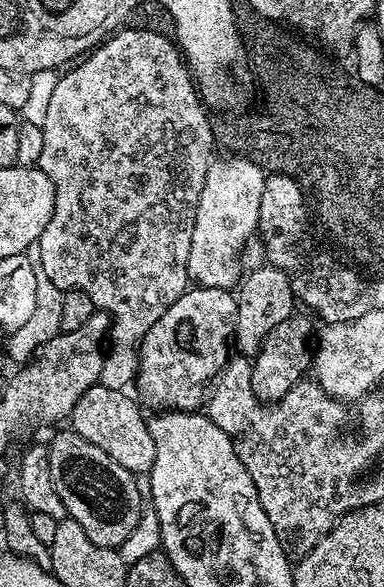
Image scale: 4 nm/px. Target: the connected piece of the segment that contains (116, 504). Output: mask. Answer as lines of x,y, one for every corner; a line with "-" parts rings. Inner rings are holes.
71,429
59,432
47,443
47,450
51,485
55,485
59,501
63,501
66,516
83,525
83,533
87,533
95,545
120,549
131,534
131,529
139,525
143,491
137,488
138,480
123,469
119,461
111,461
111,457
107,457
99,445
83,441
83,437
-
69,459
77,460
69,467

